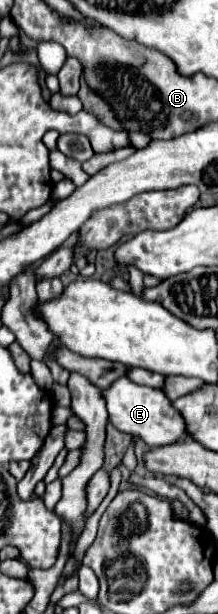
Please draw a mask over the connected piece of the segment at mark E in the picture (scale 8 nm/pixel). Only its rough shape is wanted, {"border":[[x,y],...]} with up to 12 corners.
{"border":[[120,377],[102,391],[110,423],[148,447],[186,435],[160,389]]}

